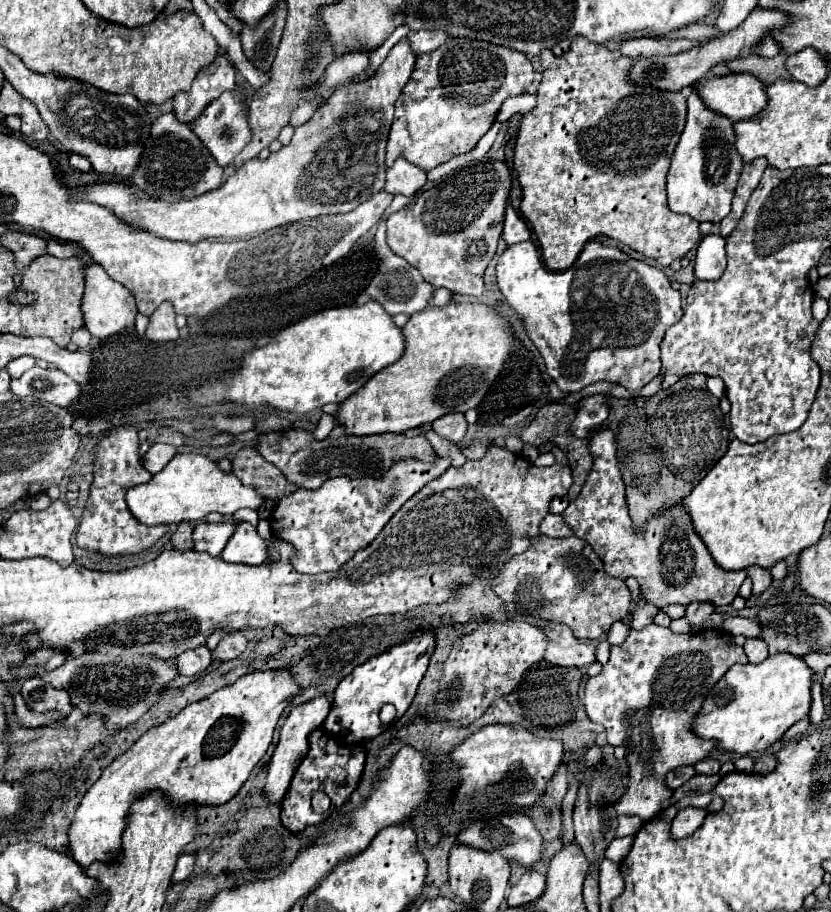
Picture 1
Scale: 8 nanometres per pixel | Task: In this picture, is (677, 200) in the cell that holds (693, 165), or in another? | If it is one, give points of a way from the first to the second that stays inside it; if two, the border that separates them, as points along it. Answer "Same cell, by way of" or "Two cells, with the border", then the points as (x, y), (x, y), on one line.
Same cell, by way of (689, 184)

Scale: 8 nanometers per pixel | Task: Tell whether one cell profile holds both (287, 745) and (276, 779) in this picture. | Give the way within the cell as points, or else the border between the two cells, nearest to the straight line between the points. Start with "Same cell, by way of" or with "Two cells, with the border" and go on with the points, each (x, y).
Same cell, by way of (275, 778)

